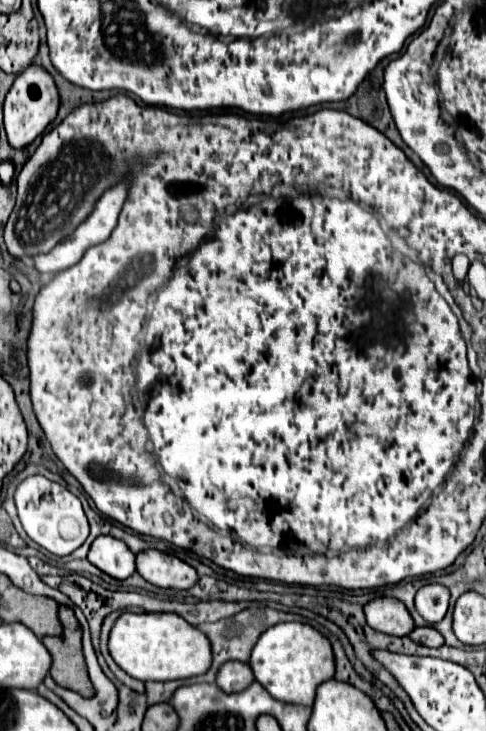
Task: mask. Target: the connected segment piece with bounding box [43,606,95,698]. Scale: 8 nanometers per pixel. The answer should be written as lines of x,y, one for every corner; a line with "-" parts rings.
59,606
59,618
63,624
63,636
43,638
45,648
53,656
51,676
59,686
91,698
95,696
95,688
89,680
81,650
81,626
75,622
75,614
67,606

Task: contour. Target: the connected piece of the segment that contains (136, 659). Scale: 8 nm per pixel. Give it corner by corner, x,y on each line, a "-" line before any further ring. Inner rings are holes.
127,612
119,616
109,636
109,652
129,676
143,682
187,680
201,676
211,668
209,638
199,628
191,626
187,620
173,612

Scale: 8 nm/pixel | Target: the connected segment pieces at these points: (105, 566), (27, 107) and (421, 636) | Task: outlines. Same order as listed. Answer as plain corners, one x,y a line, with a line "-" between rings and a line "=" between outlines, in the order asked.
99,536
91,544
87,560
117,580
125,580
135,572
135,554
125,546
125,542
113,536
=
29,64
21,74
17,74
11,90
7,92
5,104
3,104
3,116
5,116
5,130
9,144
13,148
25,148
31,144
43,130
55,120
57,110
59,110
59,92
55,86
53,76
37,64
=
425,626
425,628
415,628
411,634
409,634
411,640
415,640
417,644
423,644
423,646
431,646
431,648
439,648
445,644
443,636
433,628
433,626

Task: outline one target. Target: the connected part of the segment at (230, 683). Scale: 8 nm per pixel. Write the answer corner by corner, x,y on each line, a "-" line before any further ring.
225,662
217,674
217,684
225,692
243,692
253,680
253,670
245,662

